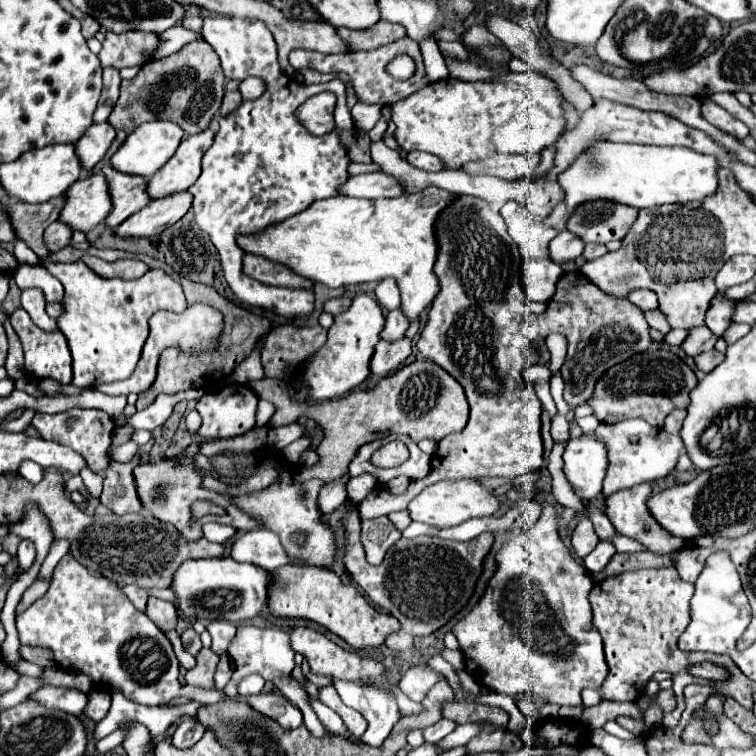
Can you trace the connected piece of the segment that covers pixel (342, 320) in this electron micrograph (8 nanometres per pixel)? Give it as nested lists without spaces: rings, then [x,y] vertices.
[[[359,294],[353,298],[353,304],[347,312],[337,314],[333,326],[329,328],[329,338],[321,350],[317,350],[311,358],[311,364],[301,374],[301,382],[309,388],[309,398],[315,402],[339,398],[359,386],[371,374],[369,362],[375,352],[375,344],[381,340],[383,330],[383,312],[375,298],[367,294]]]

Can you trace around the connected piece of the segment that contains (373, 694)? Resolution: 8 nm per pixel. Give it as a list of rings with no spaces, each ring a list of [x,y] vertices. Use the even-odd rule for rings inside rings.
[[[391,664],[385,668],[385,678],[387,682],[385,684],[375,684],[373,680],[361,680],[361,682],[347,682],[347,680],[339,680],[339,678],[331,678],[331,684],[335,686],[339,698],[353,710],[361,712],[367,722],[369,722],[369,728],[367,732],[363,734],[363,742],[370,746],[377,746],[383,744],[383,740],[391,734],[393,726],[399,722],[401,718],[401,712],[397,708],[397,702],[395,702],[395,694],[393,694],[393,686],[399,684],[401,680],[401,666],[399,664]]]

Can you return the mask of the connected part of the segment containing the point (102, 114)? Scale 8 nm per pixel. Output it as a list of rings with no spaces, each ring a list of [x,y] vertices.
[[[103,68],[103,92],[101,92],[95,116],[93,116],[95,122],[105,122],[109,118],[109,114],[119,98],[119,82],[121,82],[119,70]]]

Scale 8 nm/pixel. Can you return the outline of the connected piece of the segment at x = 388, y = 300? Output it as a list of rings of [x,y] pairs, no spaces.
[[[387,278],[387,280],[379,282],[377,288],[375,288],[375,296],[377,296],[379,304],[385,306],[387,310],[395,310],[395,308],[401,306],[399,288],[397,288],[397,282],[393,278]]]

